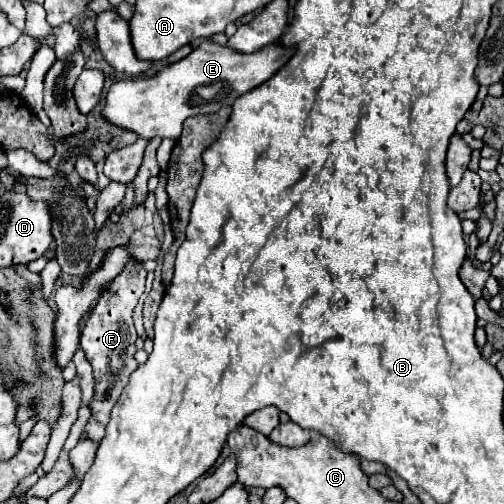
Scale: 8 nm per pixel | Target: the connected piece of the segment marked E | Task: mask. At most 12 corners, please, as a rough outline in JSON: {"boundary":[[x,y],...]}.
{"boundary":[[206,40],[152,78],[126,78],[102,116],[178,140],[274,76],[294,48],[244,54]]}

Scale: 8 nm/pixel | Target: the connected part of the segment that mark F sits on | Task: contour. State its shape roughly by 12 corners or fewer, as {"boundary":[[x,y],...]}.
{"boundary":[[130,254],[80,336],[96,378],[84,436],[100,442],[138,362],[132,312],[146,270]]}

